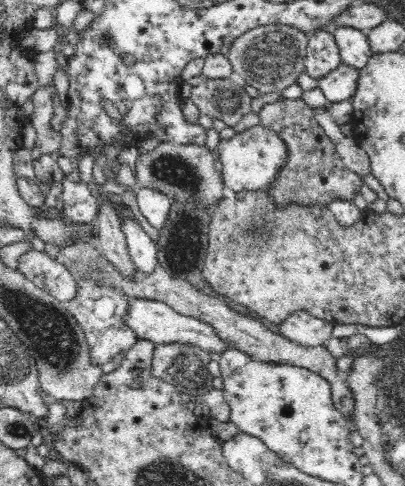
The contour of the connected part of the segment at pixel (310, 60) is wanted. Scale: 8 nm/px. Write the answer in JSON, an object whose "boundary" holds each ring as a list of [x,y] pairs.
{"boundary":[[[331,30],[317,31],[308,36],[304,68],[309,77],[319,81],[341,64],[338,47]]]}

